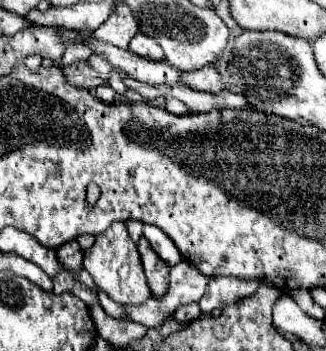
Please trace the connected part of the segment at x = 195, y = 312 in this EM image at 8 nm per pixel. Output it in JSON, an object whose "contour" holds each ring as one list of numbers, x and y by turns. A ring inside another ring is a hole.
{"contour":[[198,303,182,305,182,307,178,307,178,311,174,313,174,319,176,319,178,323,190,323,190,321,194,321,194,319,198,319,198,317,200,317,200,307,198,307]]}

